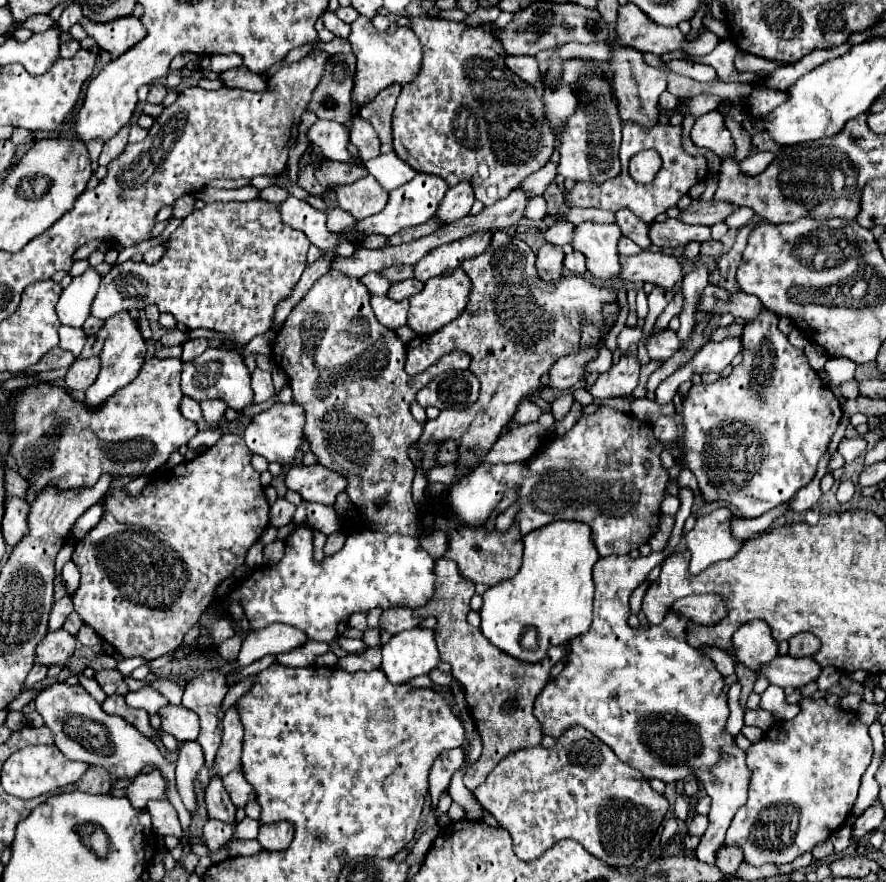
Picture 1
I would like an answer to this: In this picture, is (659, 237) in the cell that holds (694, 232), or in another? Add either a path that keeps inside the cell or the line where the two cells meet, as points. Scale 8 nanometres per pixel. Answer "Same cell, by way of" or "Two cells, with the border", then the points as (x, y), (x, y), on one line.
Same cell, by way of (676, 234)

